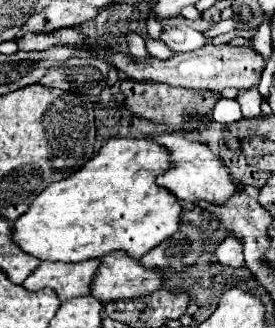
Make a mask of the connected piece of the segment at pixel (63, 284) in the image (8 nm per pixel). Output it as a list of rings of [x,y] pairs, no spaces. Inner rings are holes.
[[[101,259],[81,261],[81,263],[59,263],[59,261],[43,261],[23,283],[25,289],[39,291],[43,287],[51,287],[61,301],[91,295],[91,281],[99,269]]]

